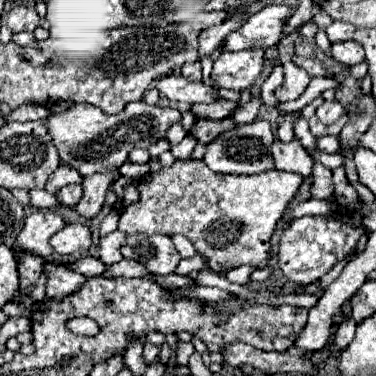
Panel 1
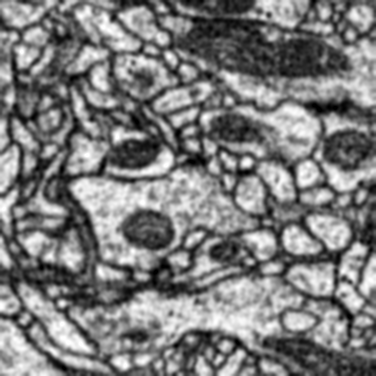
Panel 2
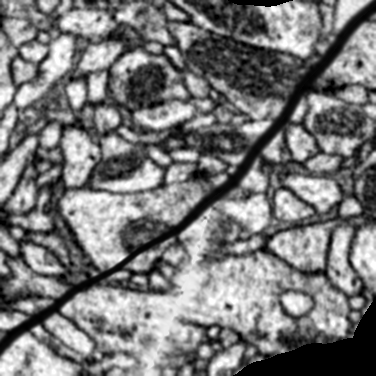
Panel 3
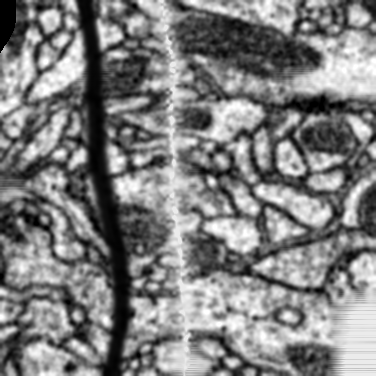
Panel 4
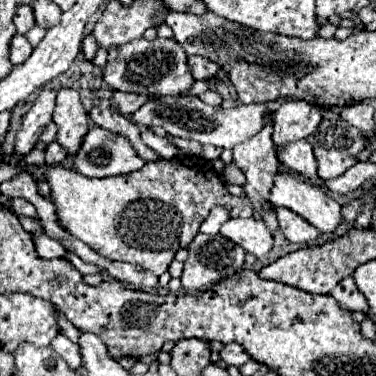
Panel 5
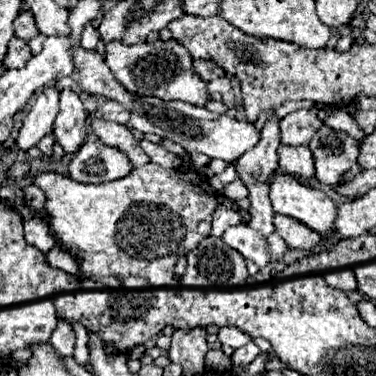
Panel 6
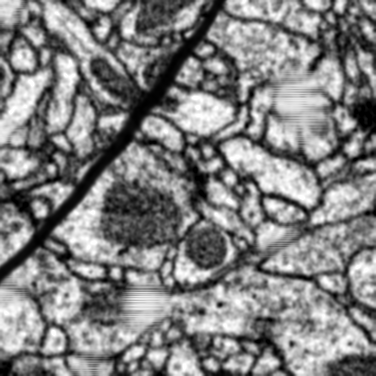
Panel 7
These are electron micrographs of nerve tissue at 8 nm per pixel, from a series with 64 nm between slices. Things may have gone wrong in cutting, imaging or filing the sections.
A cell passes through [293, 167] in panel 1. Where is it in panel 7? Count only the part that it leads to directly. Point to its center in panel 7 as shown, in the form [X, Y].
[81, 132]

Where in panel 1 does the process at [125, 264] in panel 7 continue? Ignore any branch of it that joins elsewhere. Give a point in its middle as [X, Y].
[229, 220]

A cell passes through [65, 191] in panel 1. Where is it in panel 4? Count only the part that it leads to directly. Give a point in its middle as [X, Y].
[330, 181]

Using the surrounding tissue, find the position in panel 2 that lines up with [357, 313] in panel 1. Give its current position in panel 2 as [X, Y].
[17, 313]

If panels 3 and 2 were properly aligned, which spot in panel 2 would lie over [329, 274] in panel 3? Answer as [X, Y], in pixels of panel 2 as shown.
[336, 298]

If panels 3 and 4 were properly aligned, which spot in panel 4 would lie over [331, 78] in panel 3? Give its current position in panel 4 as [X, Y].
[323, 95]

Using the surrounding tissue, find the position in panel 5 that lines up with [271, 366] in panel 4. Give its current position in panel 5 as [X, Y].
[284, 371]

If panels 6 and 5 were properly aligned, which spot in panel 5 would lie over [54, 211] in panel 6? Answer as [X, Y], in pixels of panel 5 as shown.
[53, 204]

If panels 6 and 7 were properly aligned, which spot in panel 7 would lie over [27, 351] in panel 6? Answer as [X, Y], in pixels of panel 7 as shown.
[17, 353]

